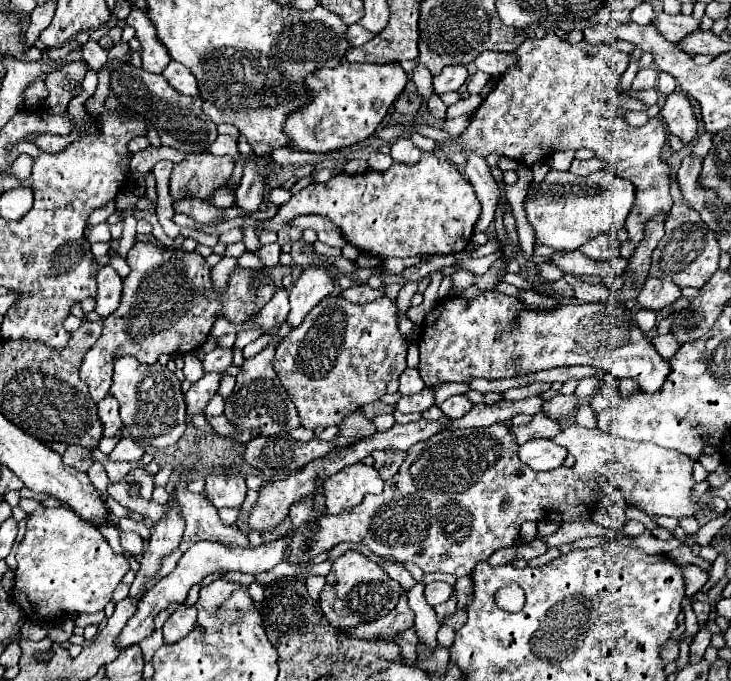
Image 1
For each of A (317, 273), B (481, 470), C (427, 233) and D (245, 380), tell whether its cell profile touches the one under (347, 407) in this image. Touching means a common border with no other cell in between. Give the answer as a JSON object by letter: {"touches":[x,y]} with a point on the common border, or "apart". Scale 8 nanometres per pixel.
{"A":{"touches":[309,311]},"B":"apart","C":"apart","D":{"touches":[283,385]}}

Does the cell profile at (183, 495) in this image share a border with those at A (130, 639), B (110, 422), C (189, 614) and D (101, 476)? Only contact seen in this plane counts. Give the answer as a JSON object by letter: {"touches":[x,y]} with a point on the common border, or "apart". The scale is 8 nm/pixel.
{"A":{"touches":[218,541]},"B":"apart","C":"apart","D":"apart"}

